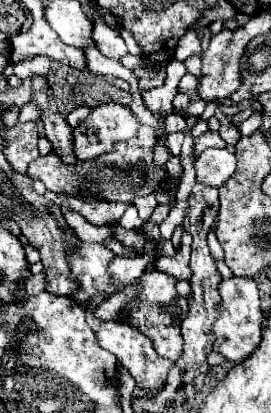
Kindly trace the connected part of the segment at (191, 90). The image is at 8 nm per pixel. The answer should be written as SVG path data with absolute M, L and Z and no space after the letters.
M185 73L179 83L179 91L185 91L185 93L189 93L191 99L195 99L195 85L197 85L197 77L191 73Z

